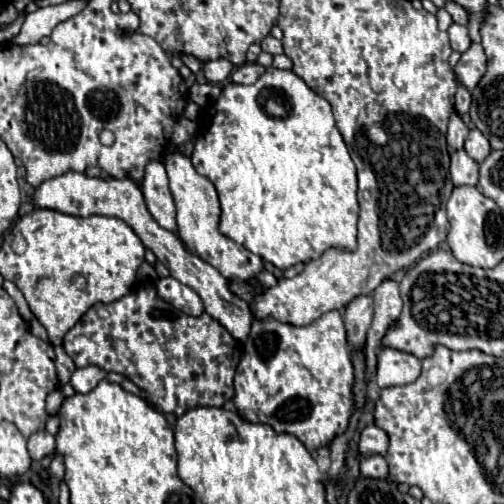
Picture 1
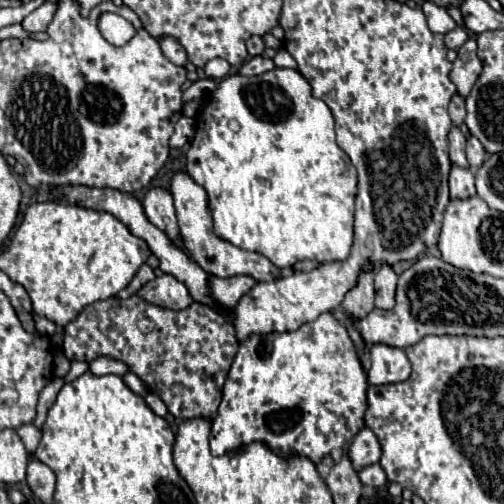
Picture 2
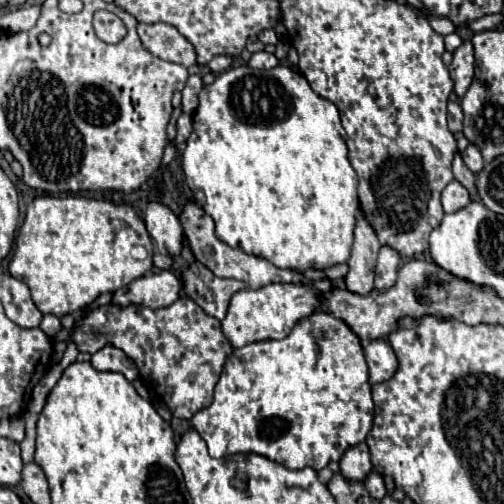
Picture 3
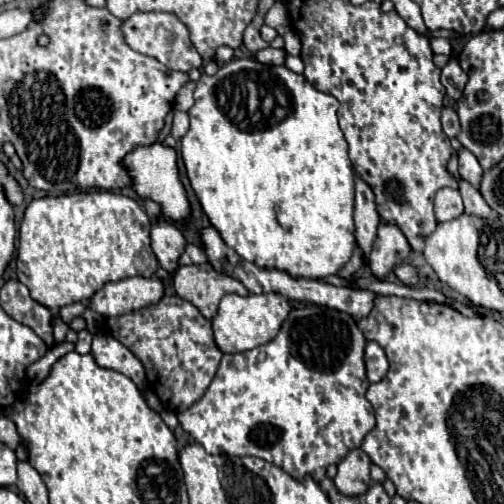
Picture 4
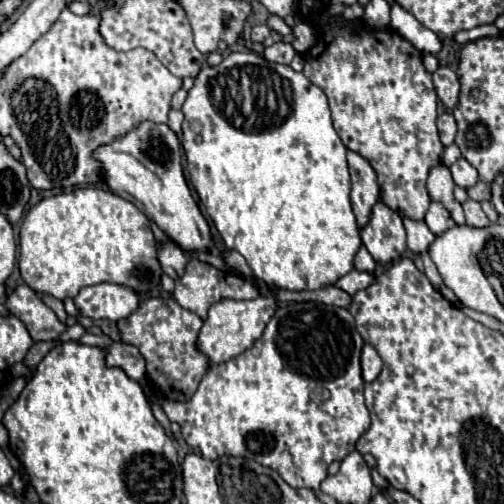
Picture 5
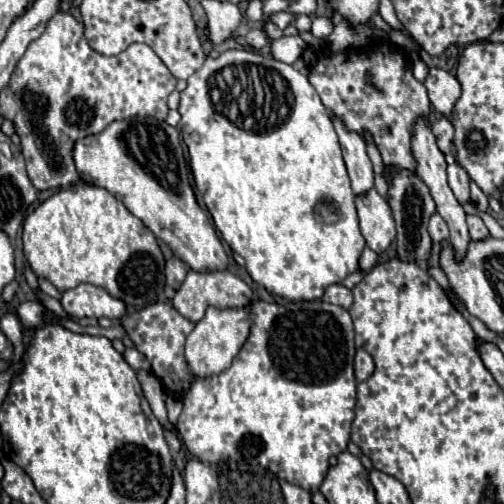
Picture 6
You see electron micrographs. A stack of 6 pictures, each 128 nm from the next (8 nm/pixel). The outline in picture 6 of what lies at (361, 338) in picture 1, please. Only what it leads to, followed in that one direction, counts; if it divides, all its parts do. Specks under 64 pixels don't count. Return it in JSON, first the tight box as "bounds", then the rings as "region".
{"bounds":[330,114,374,194],"region":[[[330,114],[330,118],[332,118],[334,130],[340,138],[344,162],[348,168],[348,176],[352,180],[352,190],[354,190],[354,194],[364,194],[374,186],[374,170],[372,170],[372,162],[366,154],[366,144],[362,140],[362,136],[358,132],[348,130],[338,116]]]}

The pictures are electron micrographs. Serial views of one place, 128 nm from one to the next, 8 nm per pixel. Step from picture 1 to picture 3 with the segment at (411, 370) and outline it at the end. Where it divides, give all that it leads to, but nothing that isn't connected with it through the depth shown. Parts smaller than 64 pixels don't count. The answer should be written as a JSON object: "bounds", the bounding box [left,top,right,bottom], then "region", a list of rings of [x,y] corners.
{"bounds":[364,338,398,384],"region":[[[382,338],[370,340],[364,348],[366,364],[370,370],[370,384],[378,384],[384,380],[390,380],[398,368],[398,360],[394,356],[394,350],[390,344]]]}

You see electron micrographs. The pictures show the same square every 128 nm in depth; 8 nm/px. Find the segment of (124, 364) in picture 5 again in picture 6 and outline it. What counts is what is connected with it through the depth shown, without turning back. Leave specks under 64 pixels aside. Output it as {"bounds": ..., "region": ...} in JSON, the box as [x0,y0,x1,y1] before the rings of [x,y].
{"bounds":[124,348,150,370],"region":[[[126,348],[126,352],[124,352],[124,358],[126,358],[126,362],[134,368],[134,370],[150,370],[150,362],[148,362],[148,358],[144,356],[144,354],[140,354],[136,348]]]}

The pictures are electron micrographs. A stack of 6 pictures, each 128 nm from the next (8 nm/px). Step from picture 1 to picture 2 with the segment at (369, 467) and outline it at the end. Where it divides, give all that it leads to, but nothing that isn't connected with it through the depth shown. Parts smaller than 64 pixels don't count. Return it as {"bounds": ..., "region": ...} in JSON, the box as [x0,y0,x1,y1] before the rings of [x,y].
{"bounds":[360,464,388,488],"region":[[[372,464],[372,466],[366,466],[362,472],[360,472],[360,480],[364,486],[370,486],[370,488],[380,488],[388,482],[388,478],[384,476],[384,470],[380,468],[380,464]]]}

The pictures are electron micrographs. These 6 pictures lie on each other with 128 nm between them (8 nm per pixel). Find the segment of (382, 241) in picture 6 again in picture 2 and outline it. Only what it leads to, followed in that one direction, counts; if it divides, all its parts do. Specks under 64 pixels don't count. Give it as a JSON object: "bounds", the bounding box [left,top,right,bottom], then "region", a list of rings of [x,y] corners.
{"bounds":[374,264,398,310],"region":[[[380,264],[376,270],[374,286],[376,286],[376,306],[382,310],[390,310],[394,306],[394,292],[396,292],[396,280],[398,276],[394,274],[390,264]]]}

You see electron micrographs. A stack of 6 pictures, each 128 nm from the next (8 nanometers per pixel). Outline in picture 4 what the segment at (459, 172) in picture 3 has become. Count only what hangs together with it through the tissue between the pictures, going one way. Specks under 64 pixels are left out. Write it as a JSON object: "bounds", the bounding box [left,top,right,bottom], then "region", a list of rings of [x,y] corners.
{"bounds":[460,180,492,218],"region":[[[460,180],[460,194],[464,200],[464,212],[470,216],[480,216],[480,218],[490,218],[492,208],[486,204],[482,194],[470,186],[466,180]]]}

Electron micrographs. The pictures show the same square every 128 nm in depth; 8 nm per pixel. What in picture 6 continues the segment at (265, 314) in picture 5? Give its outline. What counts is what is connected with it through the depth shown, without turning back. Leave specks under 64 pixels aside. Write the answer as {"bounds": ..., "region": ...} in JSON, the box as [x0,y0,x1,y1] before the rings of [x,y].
{"bounds":[184,308,250,378],"region":[[[208,308],[204,318],[194,326],[194,330],[186,338],[184,346],[184,358],[188,362],[188,370],[194,378],[204,378],[212,376],[218,372],[224,372],[242,348],[244,340],[250,334],[250,316],[246,308],[240,310],[218,310],[218,308]]]}

